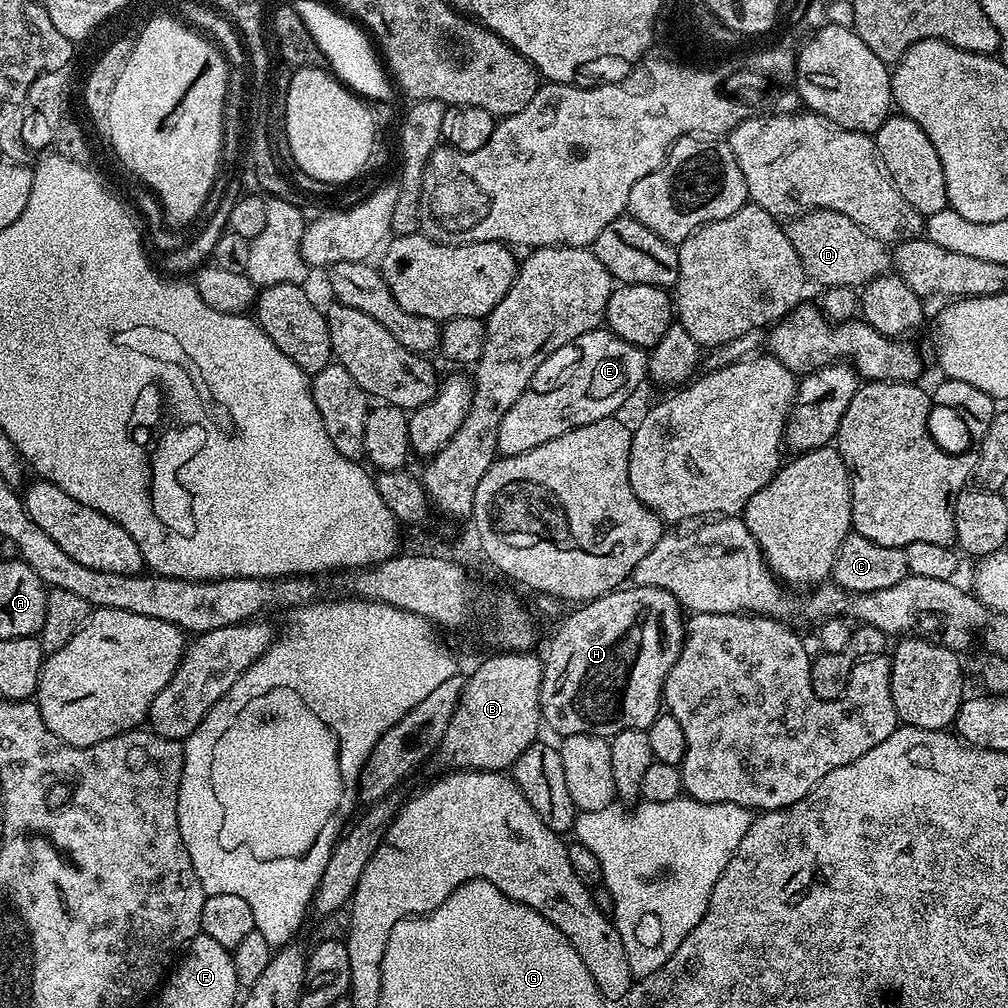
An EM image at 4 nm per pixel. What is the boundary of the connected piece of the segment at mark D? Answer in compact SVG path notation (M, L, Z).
M814 208L803 214L805 216L786 224L786 231L790 246L798 250L798 258L809 281L817 280L824 288L859 289L893 267L889 245L846 218L846 214L825 208Z

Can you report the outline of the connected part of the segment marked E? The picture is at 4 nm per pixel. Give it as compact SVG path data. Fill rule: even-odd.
M601 326L582 334L578 347L580 357L576 360L577 368L569 380L562 381L549 392L523 392L518 402L506 410L498 426L496 450L500 456L517 456L578 426L615 417L619 413L616 411L635 394L636 387L648 376L649 353L618 339L607 327Z

